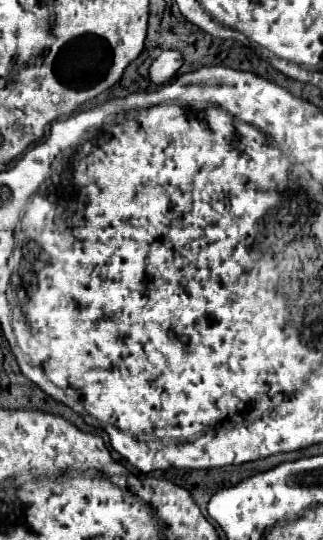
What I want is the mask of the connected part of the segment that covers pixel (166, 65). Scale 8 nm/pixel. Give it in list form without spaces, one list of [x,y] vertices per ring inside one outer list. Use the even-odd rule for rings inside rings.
[[[164,51],[150,65],[150,81],[154,85],[168,83],[178,73],[178,69],[182,67],[182,63],[184,63],[184,59],[182,59],[180,51]]]

